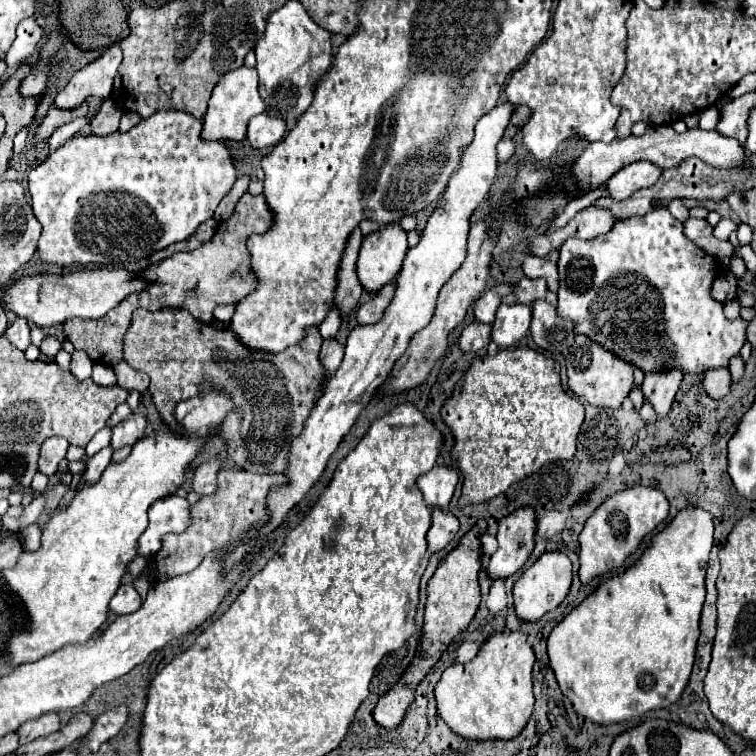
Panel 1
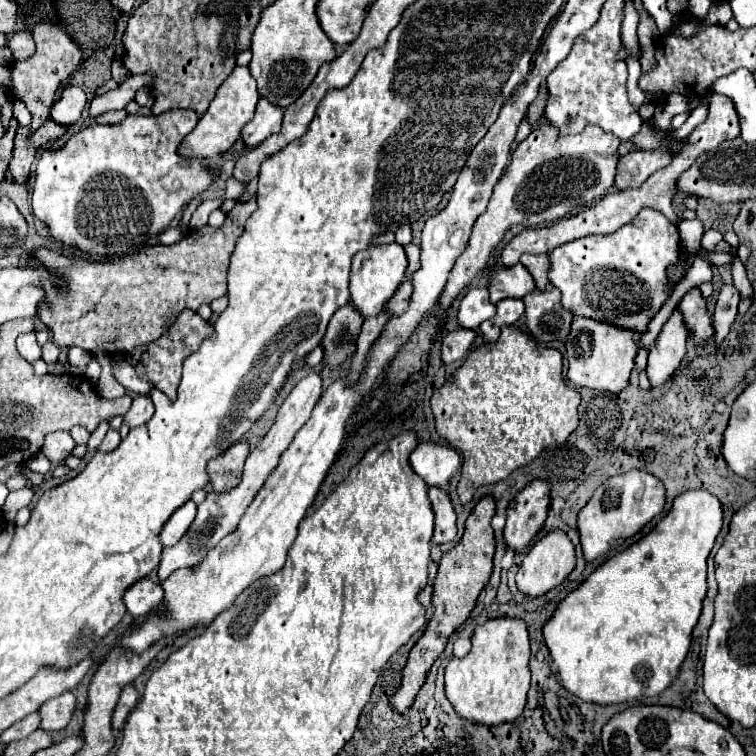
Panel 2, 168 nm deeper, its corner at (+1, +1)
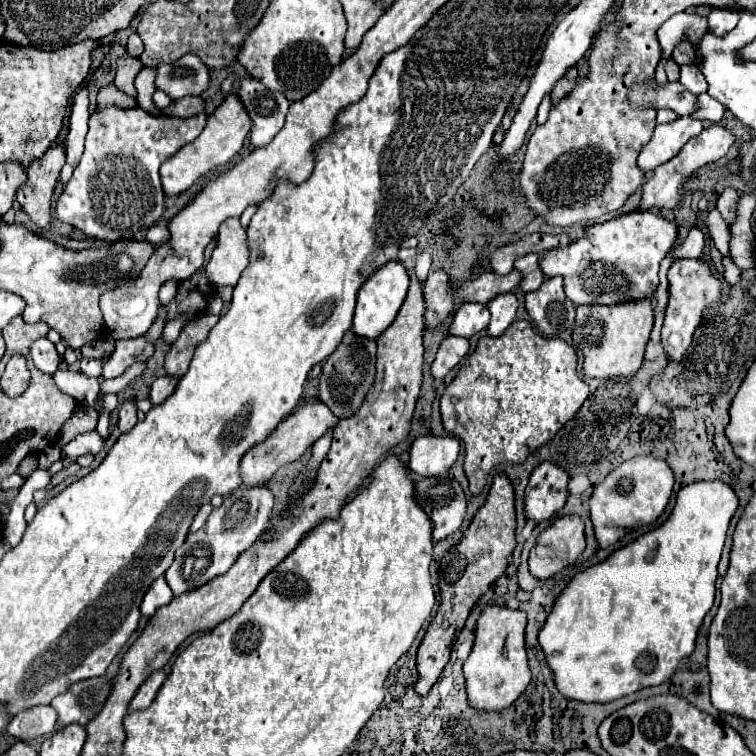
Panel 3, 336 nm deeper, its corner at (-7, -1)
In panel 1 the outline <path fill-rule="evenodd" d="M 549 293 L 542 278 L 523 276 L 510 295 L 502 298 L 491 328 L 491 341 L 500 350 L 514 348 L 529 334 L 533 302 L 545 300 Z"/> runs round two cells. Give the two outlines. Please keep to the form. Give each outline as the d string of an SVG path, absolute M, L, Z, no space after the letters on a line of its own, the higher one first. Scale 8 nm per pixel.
M523 276L510 295L502 298L502 304L523 304L533 306L533 302L538 300L545 300L549 293L547 282L542 278L529 279Z
M500 304L491 328L491 341L500 350L514 348L529 334L532 306Z

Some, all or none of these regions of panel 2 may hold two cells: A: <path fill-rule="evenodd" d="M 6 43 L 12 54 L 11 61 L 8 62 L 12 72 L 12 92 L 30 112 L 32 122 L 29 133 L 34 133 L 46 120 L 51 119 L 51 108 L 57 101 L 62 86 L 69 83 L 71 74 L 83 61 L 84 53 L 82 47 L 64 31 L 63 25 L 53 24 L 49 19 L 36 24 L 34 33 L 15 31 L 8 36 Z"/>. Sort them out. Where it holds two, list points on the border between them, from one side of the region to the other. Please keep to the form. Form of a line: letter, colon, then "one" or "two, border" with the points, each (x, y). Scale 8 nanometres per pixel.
A: two, border (34, 33), (35, 50), (33, 53), (26, 59), (11, 60)

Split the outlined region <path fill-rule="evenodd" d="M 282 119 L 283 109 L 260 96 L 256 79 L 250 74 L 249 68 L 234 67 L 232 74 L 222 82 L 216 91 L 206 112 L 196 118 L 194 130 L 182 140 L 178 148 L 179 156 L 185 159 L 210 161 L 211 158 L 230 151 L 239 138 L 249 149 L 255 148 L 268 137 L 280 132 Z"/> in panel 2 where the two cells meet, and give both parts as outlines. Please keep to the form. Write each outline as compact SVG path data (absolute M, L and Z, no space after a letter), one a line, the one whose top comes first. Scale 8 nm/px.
M234 67L232 74L222 82L214 99L210 101L204 114L196 118L195 128L187 134L178 148L179 156L185 159L205 159L210 161L217 155L230 151L240 137L241 129L254 117L256 104L261 98L256 79L247 67Z
M264 97L259 98L254 117L241 129L240 137L243 144L249 149L255 148L267 140L268 137L278 134L281 130L283 109L271 104Z

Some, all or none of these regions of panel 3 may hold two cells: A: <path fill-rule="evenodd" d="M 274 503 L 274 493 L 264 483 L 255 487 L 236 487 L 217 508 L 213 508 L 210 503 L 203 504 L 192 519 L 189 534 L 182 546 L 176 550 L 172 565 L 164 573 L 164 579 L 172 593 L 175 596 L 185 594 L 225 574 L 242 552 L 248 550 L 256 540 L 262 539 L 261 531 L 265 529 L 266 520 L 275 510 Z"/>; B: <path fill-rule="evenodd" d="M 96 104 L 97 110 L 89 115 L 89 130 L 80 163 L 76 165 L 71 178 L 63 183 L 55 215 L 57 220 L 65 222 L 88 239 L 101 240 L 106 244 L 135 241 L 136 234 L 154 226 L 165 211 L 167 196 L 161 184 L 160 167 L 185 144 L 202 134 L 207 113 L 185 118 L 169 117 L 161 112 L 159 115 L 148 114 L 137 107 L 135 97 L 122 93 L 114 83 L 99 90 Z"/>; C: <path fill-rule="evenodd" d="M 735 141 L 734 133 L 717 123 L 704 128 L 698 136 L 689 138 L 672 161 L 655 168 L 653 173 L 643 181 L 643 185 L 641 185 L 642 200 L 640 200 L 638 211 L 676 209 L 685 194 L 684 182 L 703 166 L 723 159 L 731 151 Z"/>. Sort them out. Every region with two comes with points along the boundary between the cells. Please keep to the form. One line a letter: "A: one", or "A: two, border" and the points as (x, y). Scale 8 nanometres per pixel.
A: two, border (213, 508), (205, 522), (196, 531), (189, 532)
B: two, border (136, 107), (123, 108), (112, 105), (97, 110)
C: one

